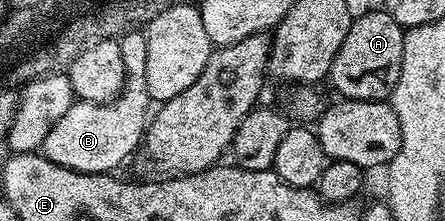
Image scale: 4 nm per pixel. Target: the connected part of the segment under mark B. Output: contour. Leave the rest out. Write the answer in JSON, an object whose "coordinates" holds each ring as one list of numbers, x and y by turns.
{"coordinates":[[145,31,127,32,119,39,125,66,125,87,110,103,74,101,71,109,51,125,43,154,55,165,88,175,116,172,117,166,142,146,151,118,151,100,147,91,147,41]]}

